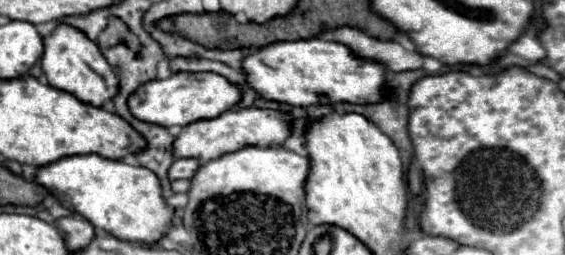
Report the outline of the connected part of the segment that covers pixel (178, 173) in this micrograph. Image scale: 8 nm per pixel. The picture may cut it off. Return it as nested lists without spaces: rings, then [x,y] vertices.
[[[175,159],[171,169],[169,169],[169,179],[191,179],[197,169],[201,167],[201,161],[199,159]]]

